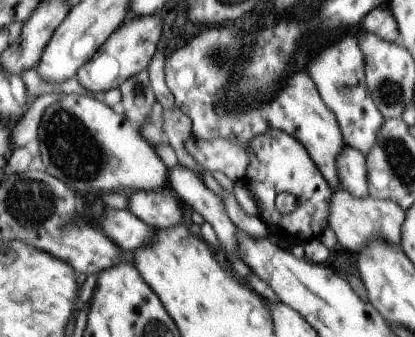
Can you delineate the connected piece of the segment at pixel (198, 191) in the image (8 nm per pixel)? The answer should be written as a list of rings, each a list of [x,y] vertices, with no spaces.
[[[179,163],[168,169],[167,177],[167,187],[177,199],[191,207],[193,212],[199,213],[213,228],[228,259],[238,258],[235,226],[227,218],[222,199],[211,192],[193,171]]]

